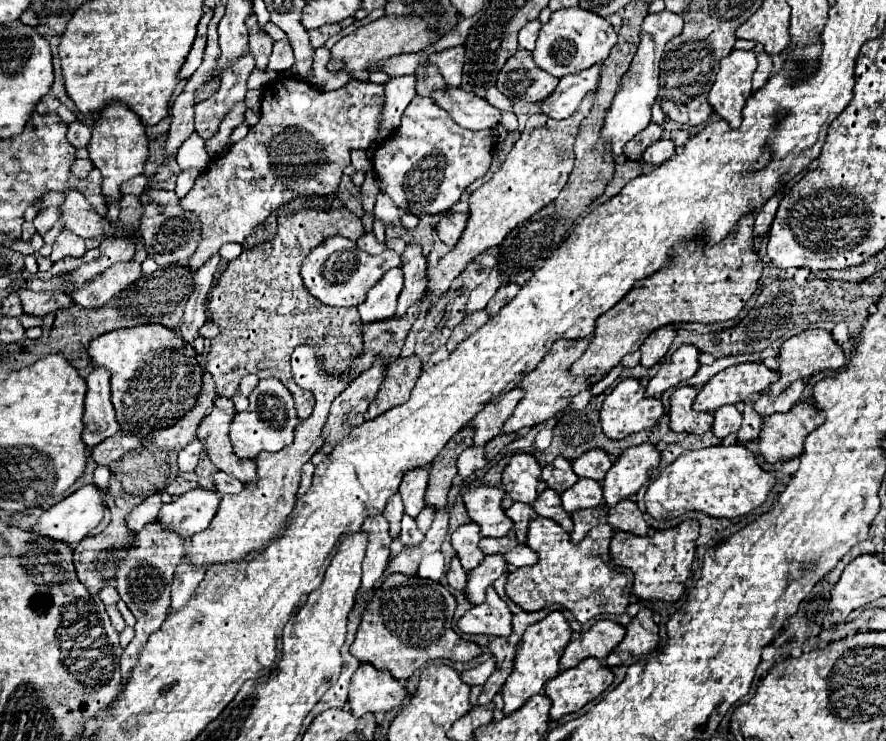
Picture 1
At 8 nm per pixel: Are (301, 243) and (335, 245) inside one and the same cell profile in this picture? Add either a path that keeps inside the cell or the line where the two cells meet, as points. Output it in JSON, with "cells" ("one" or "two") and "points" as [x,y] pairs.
{"cells":"two","points":[[356,243],[345,236],[337,234],[326,238],[322,244],[316,246],[305,257],[299,271],[299,277],[301,277],[303,283]]}

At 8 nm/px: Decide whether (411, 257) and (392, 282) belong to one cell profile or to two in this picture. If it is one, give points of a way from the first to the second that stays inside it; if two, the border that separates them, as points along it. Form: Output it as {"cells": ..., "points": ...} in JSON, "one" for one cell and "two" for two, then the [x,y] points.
{"cells":"two","points":[[395,315],[397,310],[397,301],[400,292],[402,291],[404,283],[404,275],[401,267]]}

